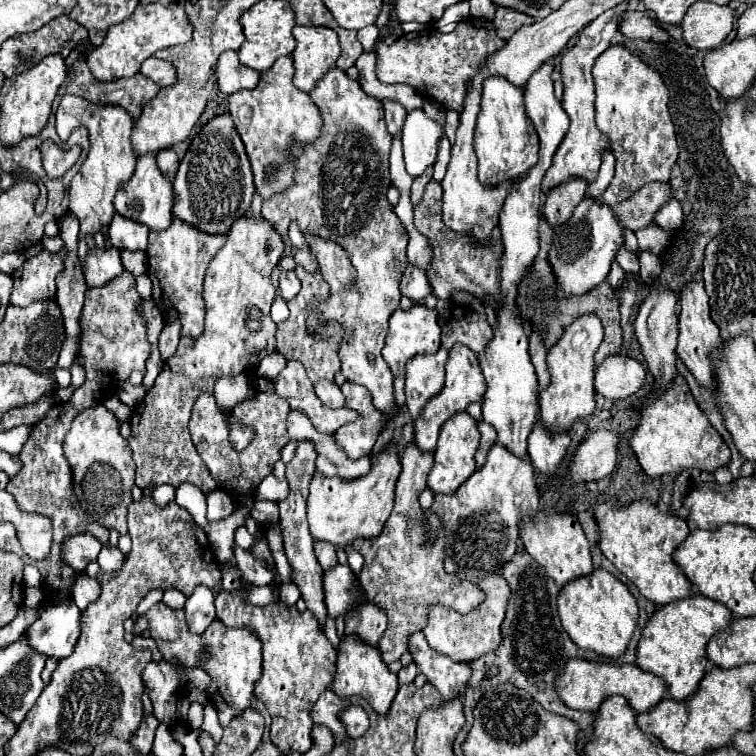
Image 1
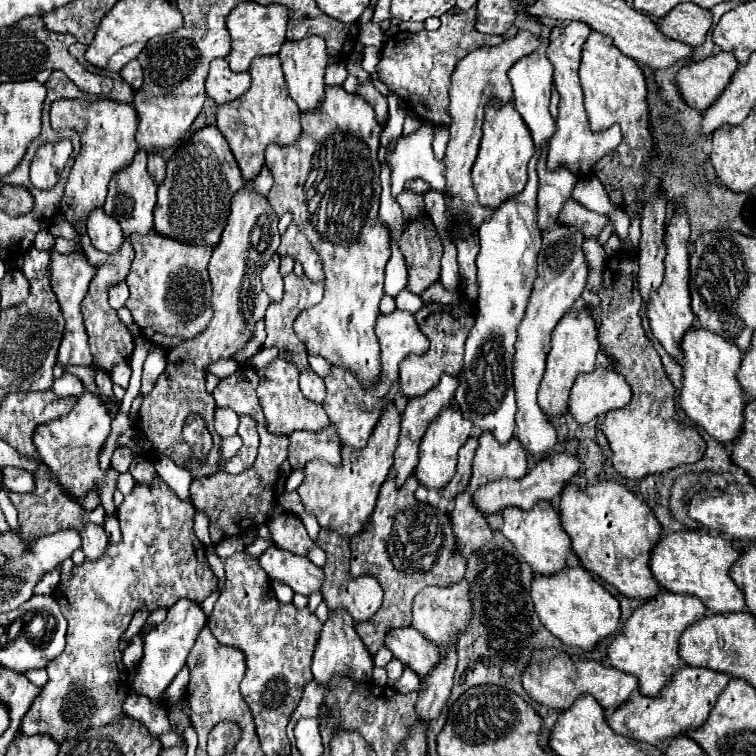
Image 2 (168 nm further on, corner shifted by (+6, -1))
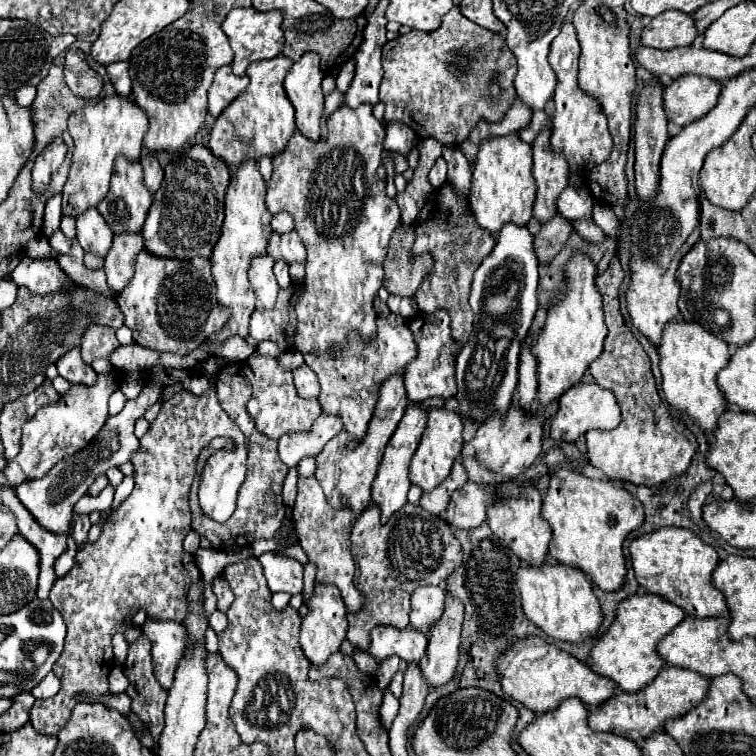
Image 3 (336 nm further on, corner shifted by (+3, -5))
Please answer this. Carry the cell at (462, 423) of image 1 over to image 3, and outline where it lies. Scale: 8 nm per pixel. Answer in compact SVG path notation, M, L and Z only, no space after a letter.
M429 408L425 432L423 432L421 442L419 442L419 446L411 458L409 480L413 484L417 484L423 492L439 486L439 482L443 482L443 478L447 478L447 474L451 472L455 458L461 454L461 448L463 448L463 436L461 434L463 434L463 420L459 414L455 414L447 408Z

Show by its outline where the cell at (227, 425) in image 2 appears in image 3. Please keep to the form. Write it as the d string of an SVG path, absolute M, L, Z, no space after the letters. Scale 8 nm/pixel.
M205 374L209 380L209 390L203 396L195 396L191 392L179 392L173 398L165 400L161 406L159 416L155 422L149 426L147 434L139 440L141 448L131 456L131 464L135 468L135 488L129 494L127 500L119 504L115 512L107 518L105 526L101 528L101 536L97 542L85 546L77 554L77 566L69 570L69 574L61 580L57 580L51 588L49 600L51 604L61 612L65 624L67 624L67 638L65 638L65 650L61 658L53 666L53 674L63 682L63 688L59 694L47 700L37 700L33 704L33 728L39 734L57 734L65 724L67 718L71 716L73 706L77 704L75 694L77 692L89 692L93 696L107 694L107 676L113 666L113 650L111 650L111 638L117 632L125 632L127 628L133 626L133 616L137 614L139 608L143 608L151 618L159 620L175 620L181 622L187 614L187 600L185 600L185 588L195 582L199 576L199 570L195 566L195 558L183 550L183 538L191 532L191 512L189 512L189 488L195 478L195 460L201 452L203 446L207 446L213 438L223 436L235 442L233 450L219 450L211 454L205 460L205 468L201 472L201 482L199 482L199 506L205 512L205 516L213 518L215 522L225 522L231 518L235 512L235 502L237 502L237 492L239 486L245 480L245 470L247 470L247 450L245 447L245 437L239 432L239 426L227 414L223 414L223 408L217 402L215 394L215 376Z

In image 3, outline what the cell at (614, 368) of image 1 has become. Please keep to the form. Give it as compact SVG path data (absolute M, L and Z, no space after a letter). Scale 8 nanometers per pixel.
M595 382L575 384L559 398L559 410L551 420L549 436L555 442L575 442L579 436L583 436L591 428L613 430L613 428L617 428L619 422L621 422L621 410L619 410L619 404L611 390L605 390L605 388L597 386Z

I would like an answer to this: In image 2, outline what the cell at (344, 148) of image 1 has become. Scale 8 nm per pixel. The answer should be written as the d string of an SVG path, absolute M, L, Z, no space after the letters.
M326 86L324 102L320 102L320 106L316 110L308 110L308 112L302 114L302 138L294 144L296 150L282 150L282 146L276 146L276 144L272 144L272 146L266 148L266 166L270 168L270 172L274 176L274 186L272 186L270 194L268 194L268 202L270 202L272 210L278 216L282 216L284 212L290 212L294 216L294 222L296 222L296 226L300 226L300 232L312 242L314 250L320 254L320 258L324 262L324 272L326 272L324 298L322 298L322 302L316 304L316 306L312 306L312 308L306 308L304 312L298 314L298 318L294 322L294 332L306 344L306 350L308 350L310 356L324 356L334 366L340 366L340 368L350 370L364 388L374 386L374 382L378 382L380 380L380 374L382 374L380 346L378 346L378 338L374 334L374 326L376 326L376 318L380 314L378 304L380 304L380 298L384 296L384 266L390 260L390 232L388 232L388 228L378 218L378 206L380 206L380 170L382 170L382 164L378 160L380 132L382 132L382 126L378 124L372 106L364 98L360 98L358 94L348 94L346 90L342 90L342 86Z

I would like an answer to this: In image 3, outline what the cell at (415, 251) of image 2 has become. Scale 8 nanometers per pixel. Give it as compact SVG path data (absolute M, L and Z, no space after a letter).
M399 226L389 242L387 258L385 258L385 290L397 296L413 296L419 284L423 282L423 274L431 268L431 258L427 254L419 258L409 258L409 250L413 246L415 232L411 226Z

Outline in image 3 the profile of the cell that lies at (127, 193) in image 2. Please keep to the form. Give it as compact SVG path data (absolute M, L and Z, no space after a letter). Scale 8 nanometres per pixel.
M119 156L119 158L115 158L111 188L109 188L107 196L103 198L103 202L99 202L97 210L115 234L123 234L123 232L135 232L137 234L143 228L143 222L147 218L147 210L151 208L151 198L153 198L151 192L145 190L143 170L139 168L139 162L131 162L123 156Z

